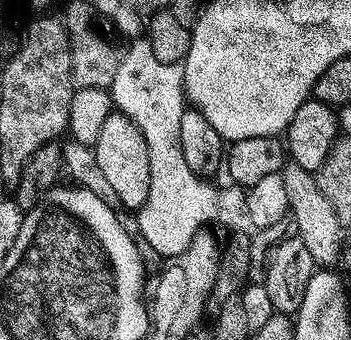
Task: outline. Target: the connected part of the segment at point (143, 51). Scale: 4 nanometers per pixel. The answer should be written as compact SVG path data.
M138 37L127 51L121 52L116 77L108 88L115 108L130 118L144 133L148 145L148 165L152 165L152 185L148 185L148 201L137 208L137 234L160 257L184 253L192 237L218 215L218 195L214 183L201 179L184 161L180 149L180 117L184 110L182 63L164 64L155 58L146 37Z

